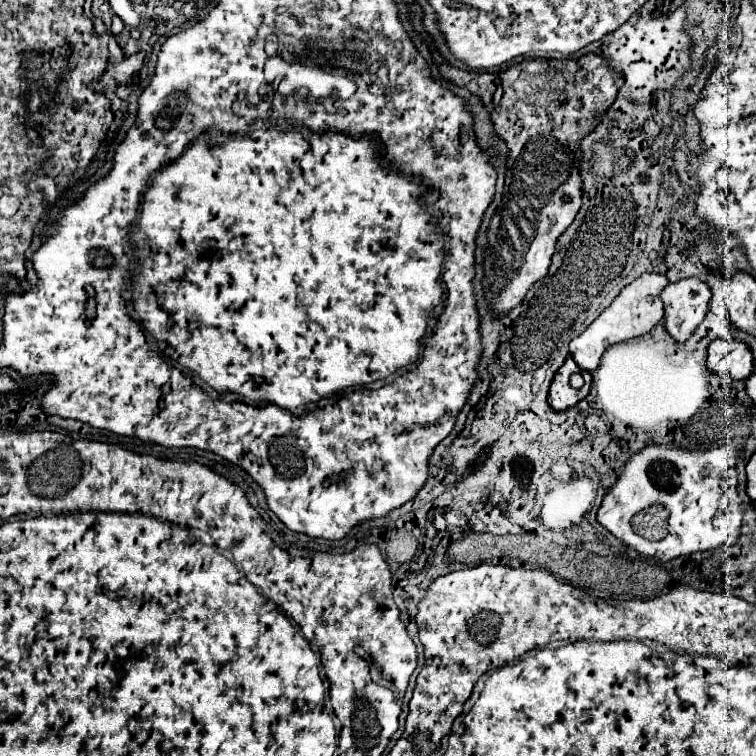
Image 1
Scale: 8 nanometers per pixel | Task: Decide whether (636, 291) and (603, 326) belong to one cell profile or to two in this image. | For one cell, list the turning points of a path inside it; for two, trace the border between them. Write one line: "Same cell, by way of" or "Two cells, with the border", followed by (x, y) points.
Same cell, by way of (619, 309)

